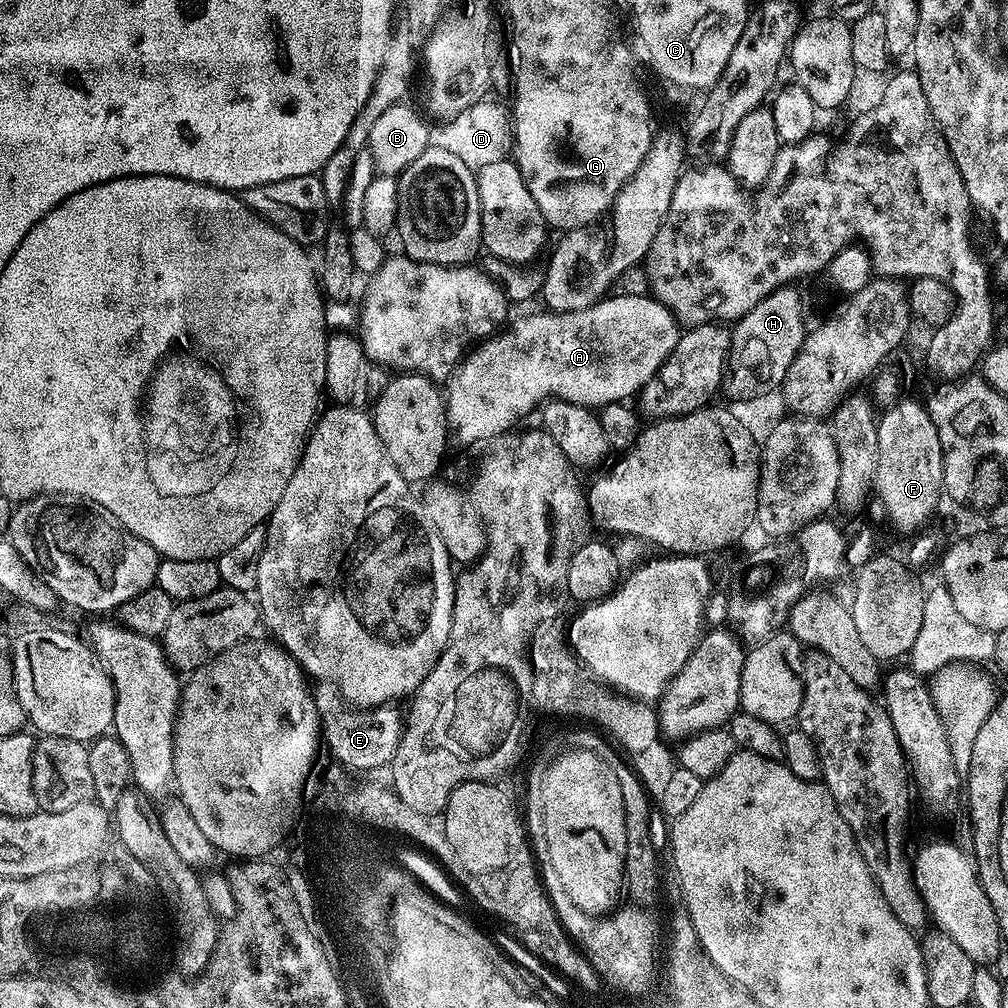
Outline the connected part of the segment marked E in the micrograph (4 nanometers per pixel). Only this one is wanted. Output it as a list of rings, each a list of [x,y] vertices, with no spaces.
[[[328,682],[317,683],[314,695],[323,743],[346,767],[357,768],[360,774],[366,774],[371,767],[391,765],[402,731],[402,716],[395,712],[395,707],[357,710],[341,700],[339,692]]]

